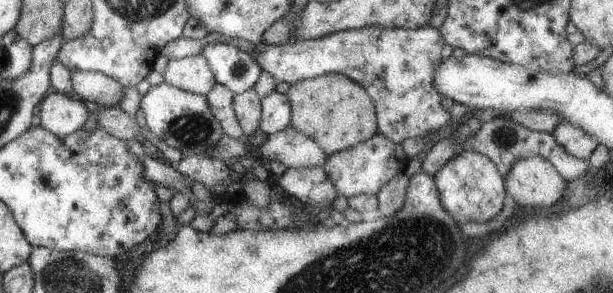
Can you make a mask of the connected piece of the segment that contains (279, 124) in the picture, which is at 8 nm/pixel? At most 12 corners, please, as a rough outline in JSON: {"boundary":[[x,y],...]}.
{"boundary":[[275,90],[261,99],[260,133],[290,126],[286,95]]}

